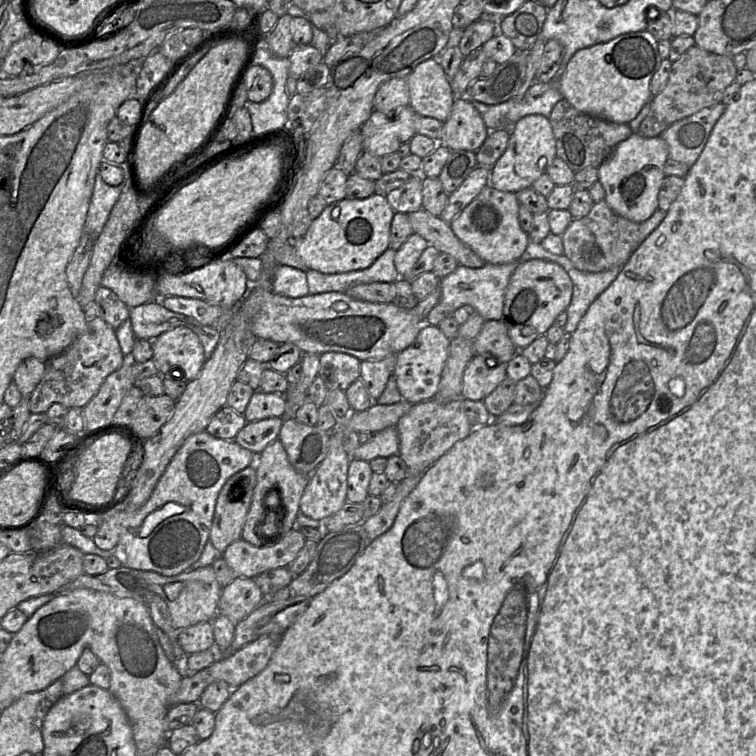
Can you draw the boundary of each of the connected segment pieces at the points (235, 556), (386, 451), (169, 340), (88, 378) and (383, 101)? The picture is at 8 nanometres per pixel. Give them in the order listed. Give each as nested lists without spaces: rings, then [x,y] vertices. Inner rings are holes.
[[[291,529],[280,538],[266,541],[266,545],[256,547],[240,538],[226,548],[222,557],[237,577],[254,579],[267,570],[286,567],[294,561],[306,538]]]
[[[395,425],[374,433],[368,442],[356,449],[351,458],[370,462],[378,457],[389,458],[398,453],[399,437]]]
[[[185,326],[160,334],[152,341],[151,346],[152,361],[158,375],[166,376],[172,371],[172,380],[185,379],[189,382],[196,379],[206,361],[199,337]]]
[[[90,315],[86,332],[59,355],[45,363],[44,375],[29,399],[31,414],[45,414],[52,404],[83,408],[98,393],[104,380],[124,363],[115,329],[97,315]]]
[[[393,78],[382,83],[374,100],[374,111],[392,114],[401,107],[409,105],[409,89],[405,78]]]

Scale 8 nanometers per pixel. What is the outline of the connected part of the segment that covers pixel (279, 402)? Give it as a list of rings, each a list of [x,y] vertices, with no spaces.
[[[255,391],[244,412],[247,422],[268,418],[283,418],[287,412],[287,402],[283,394]]]

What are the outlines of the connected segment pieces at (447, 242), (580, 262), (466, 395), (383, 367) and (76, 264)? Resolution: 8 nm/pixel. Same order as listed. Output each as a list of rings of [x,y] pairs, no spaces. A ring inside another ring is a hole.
[[[423,208],[408,213],[415,234],[420,235],[439,252],[455,258],[459,265],[469,268],[484,266],[485,261],[470,247],[461,242],[450,228],[450,224]]]
[[[603,199],[593,204],[583,218],[572,220],[561,235],[564,255],[575,268],[583,272],[597,273],[613,267],[623,267],[639,244],[640,224],[616,214]]]
[[[490,354],[474,355],[462,377],[462,399],[483,400],[506,378],[507,363],[488,366]]]
[[[396,355],[379,360],[365,360],[360,363],[360,377],[370,398],[376,401],[384,391],[396,365]]]
[[[83,228],[79,245],[67,264],[66,277],[75,298],[79,293],[83,276],[89,266],[96,240],[97,238],[90,236]]]

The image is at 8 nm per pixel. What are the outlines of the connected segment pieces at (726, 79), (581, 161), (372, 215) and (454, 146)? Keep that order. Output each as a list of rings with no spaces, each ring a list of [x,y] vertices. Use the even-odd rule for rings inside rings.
[[[696,44],[690,47],[672,62],[668,81],[663,90],[650,99],[651,109],[637,133],[648,138],[659,136],[674,122],[722,102],[725,89],[736,81],[737,71],[732,57],[709,52]]]
[[[565,99],[556,103],[549,116],[549,122],[555,138],[556,156],[575,173],[584,168],[598,168],[614,148],[633,133],[629,124],[610,122],[582,113]]]
[[[374,193],[365,199],[342,199],[329,204],[313,219],[296,253],[308,269],[324,274],[362,270],[389,248],[390,227],[395,211],[386,195]]]
[[[466,96],[456,97],[450,116],[443,123],[439,144],[450,150],[476,152],[489,132],[473,102]]]

